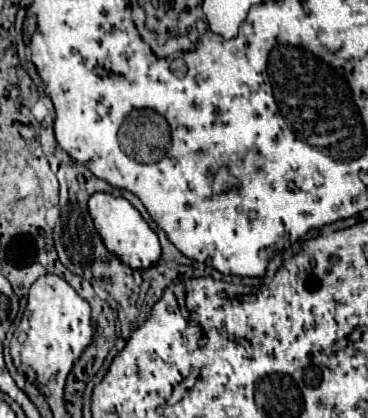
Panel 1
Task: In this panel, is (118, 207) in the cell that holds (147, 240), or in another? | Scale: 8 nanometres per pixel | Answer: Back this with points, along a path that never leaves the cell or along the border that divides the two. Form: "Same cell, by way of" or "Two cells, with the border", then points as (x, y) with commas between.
Same cell, by way of (136, 223)

